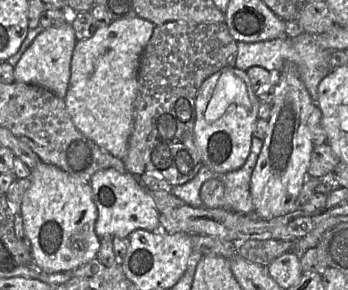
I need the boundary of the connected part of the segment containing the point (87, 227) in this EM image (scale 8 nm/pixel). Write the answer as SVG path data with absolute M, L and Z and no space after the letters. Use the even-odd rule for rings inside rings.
M39 162L31 170L31 185L22 199L21 217L25 234L30 240L32 260L42 272L74 270L97 258L101 238L95 231L98 209L93 200L90 182L75 177L57 166Z

